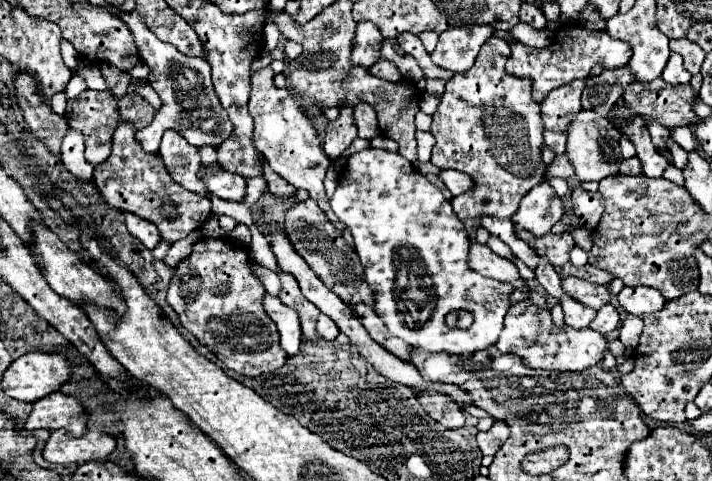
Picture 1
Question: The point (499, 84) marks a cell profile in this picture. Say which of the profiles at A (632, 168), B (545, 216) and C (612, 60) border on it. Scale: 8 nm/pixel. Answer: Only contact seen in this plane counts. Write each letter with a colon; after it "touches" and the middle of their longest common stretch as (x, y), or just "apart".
A: apart
B: touches (523, 197)
C: touches (519, 77)

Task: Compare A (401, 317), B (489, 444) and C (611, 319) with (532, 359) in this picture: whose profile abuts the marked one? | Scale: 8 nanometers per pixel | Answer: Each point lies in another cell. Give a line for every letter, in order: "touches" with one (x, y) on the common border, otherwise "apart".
A: touches (503, 325)
B: apart
C: touches (596, 330)

